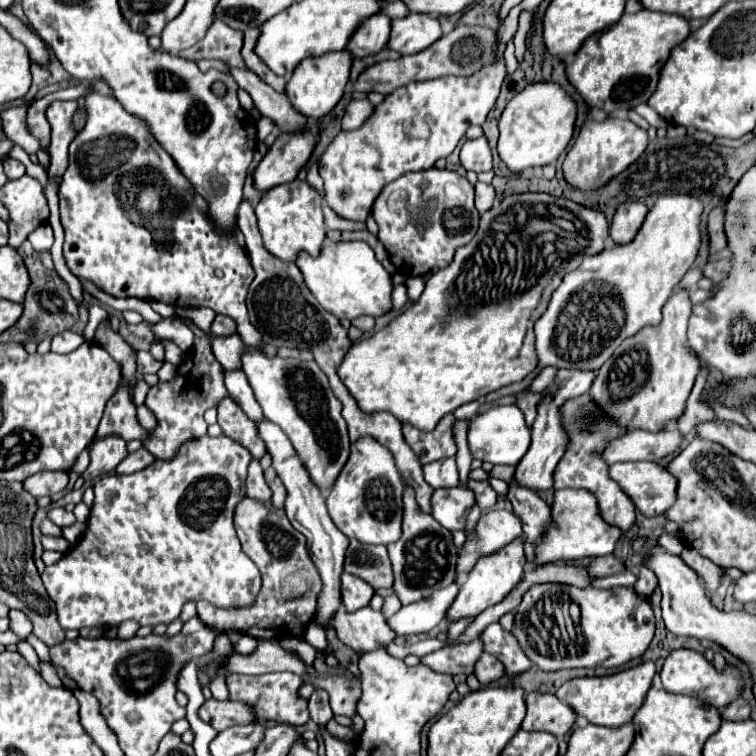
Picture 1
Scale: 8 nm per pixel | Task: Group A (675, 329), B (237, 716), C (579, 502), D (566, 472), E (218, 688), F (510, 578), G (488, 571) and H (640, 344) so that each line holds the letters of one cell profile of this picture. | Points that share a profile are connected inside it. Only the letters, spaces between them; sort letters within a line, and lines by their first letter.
A H
B
C
D
E
F G

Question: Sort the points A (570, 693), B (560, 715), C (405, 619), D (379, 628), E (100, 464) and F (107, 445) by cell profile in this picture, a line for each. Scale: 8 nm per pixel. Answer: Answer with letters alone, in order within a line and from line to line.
A
B
C
D
E F

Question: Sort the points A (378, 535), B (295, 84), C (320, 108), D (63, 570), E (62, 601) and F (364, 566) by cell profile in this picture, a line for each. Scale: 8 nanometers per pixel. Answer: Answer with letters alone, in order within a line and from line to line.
A
B C
D E
F

